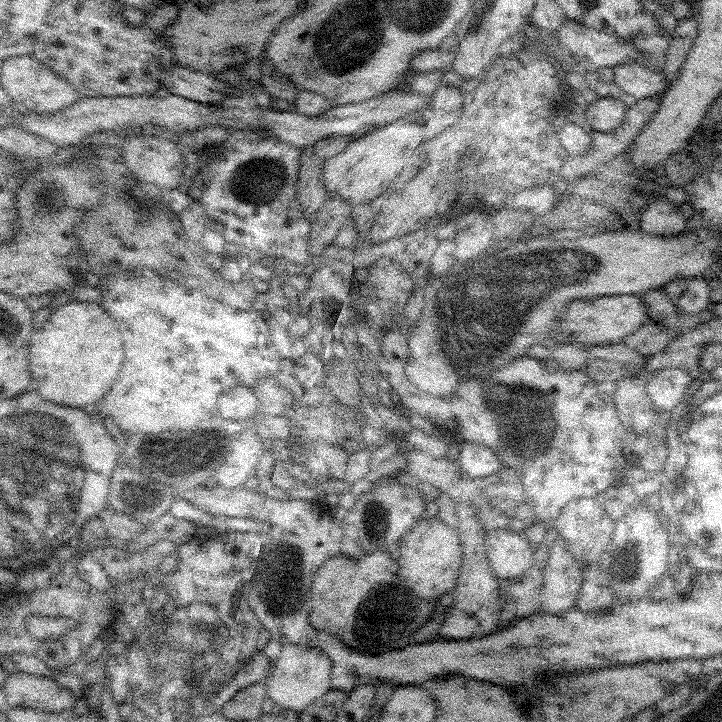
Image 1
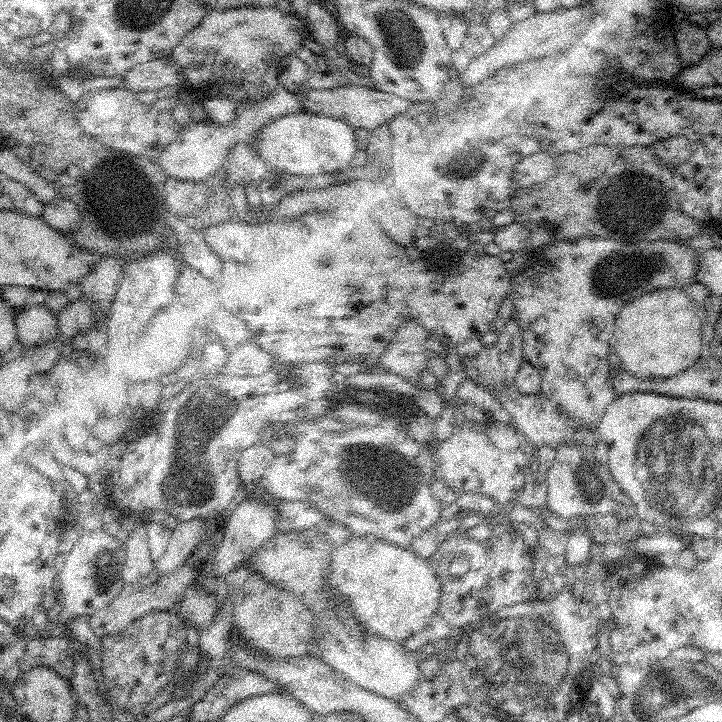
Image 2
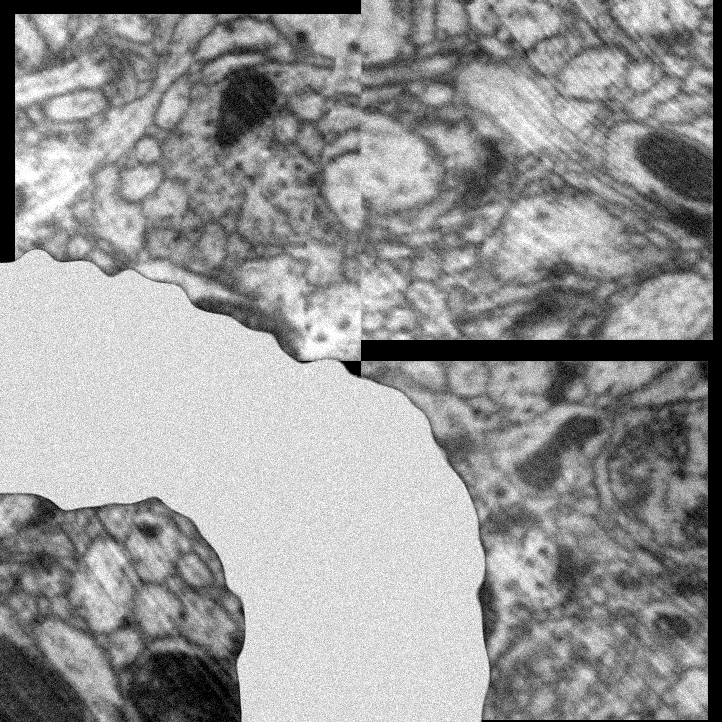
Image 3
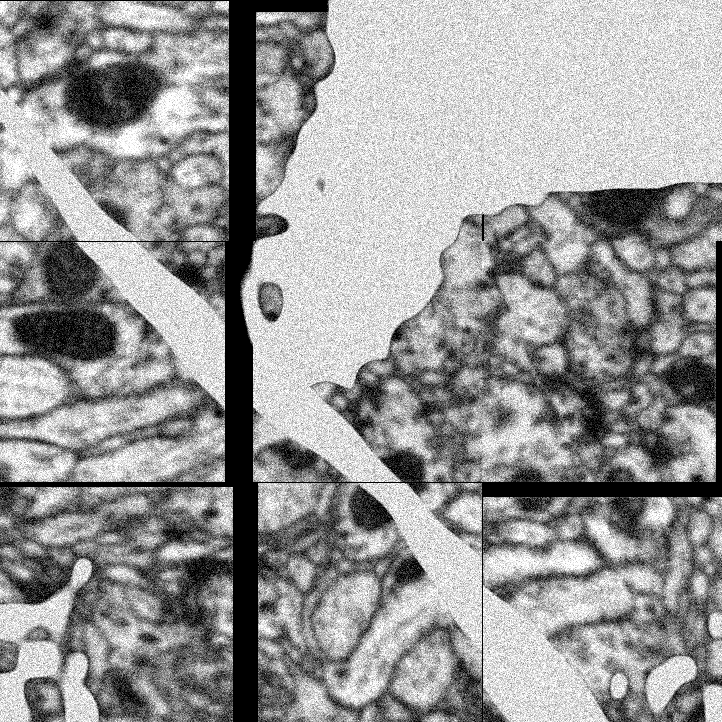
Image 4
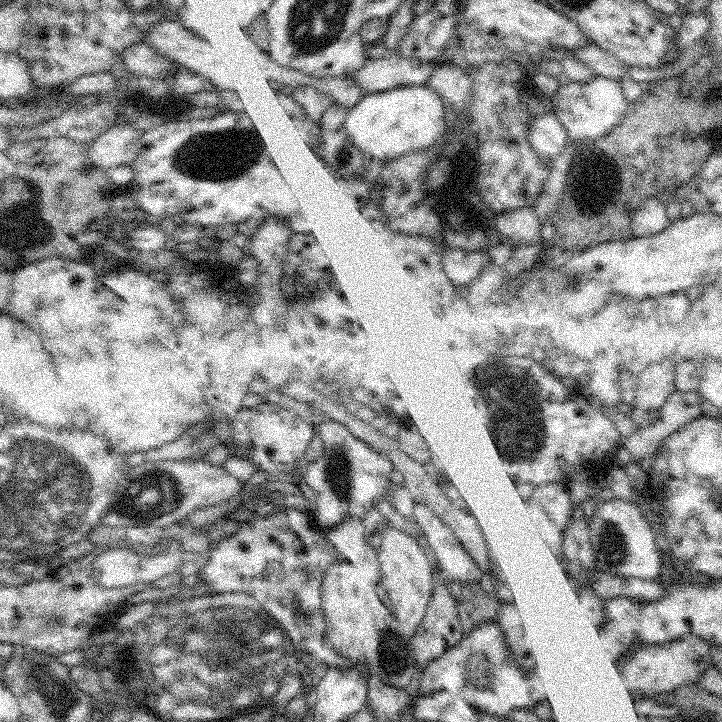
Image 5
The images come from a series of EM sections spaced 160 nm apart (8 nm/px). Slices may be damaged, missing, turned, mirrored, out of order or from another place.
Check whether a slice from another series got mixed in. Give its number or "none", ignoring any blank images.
none

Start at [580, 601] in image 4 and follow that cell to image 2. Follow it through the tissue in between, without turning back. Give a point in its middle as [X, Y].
[198, 611]

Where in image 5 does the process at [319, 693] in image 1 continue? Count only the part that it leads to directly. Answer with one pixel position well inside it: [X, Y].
[341, 694]

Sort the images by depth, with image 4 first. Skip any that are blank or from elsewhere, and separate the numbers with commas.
4, 2, 5, 1, 3

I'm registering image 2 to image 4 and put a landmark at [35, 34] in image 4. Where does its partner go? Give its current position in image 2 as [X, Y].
[669, 35]

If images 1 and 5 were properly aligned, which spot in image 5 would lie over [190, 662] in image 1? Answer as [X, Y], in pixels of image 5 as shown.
[226, 650]

